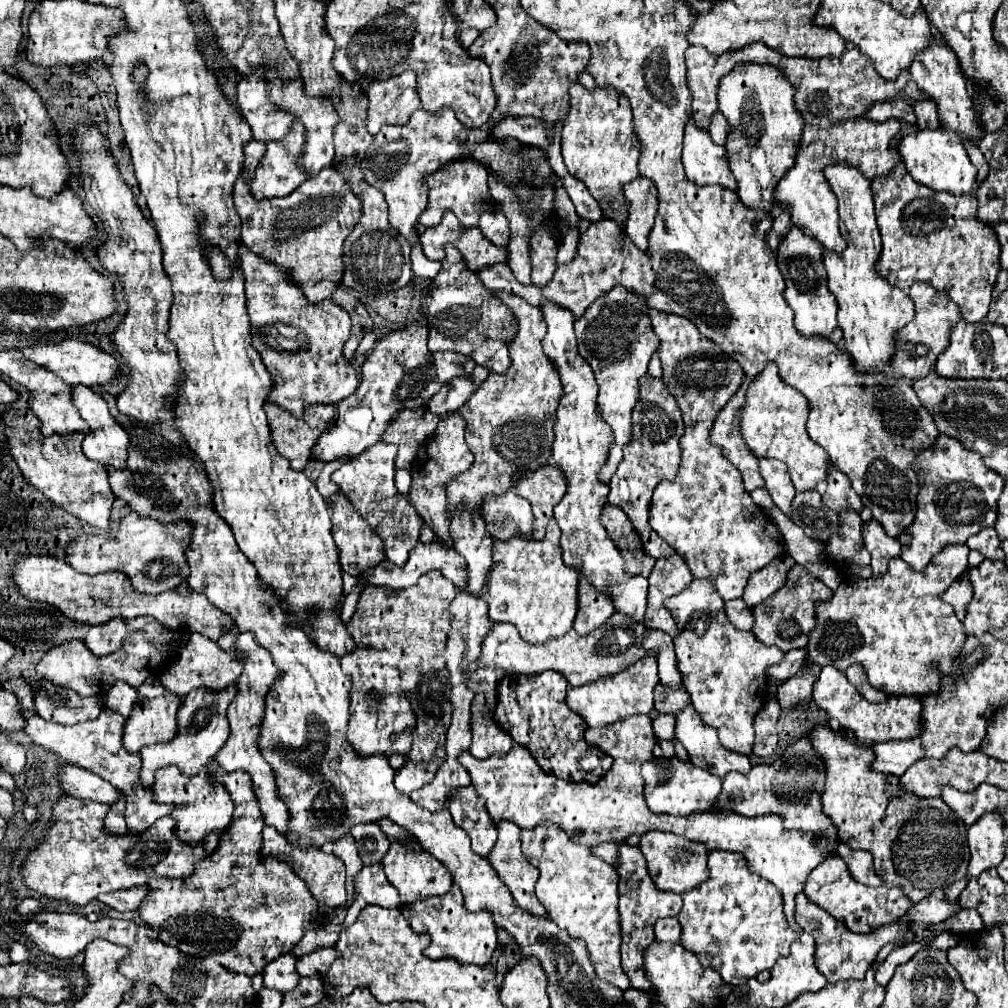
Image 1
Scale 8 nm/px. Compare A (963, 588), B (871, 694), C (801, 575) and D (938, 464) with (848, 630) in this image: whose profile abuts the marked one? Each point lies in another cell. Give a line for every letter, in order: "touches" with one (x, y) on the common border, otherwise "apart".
A: touches (949, 603)
B: touches (867, 677)
C: touches (815, 616)
D: touches (930, 558)

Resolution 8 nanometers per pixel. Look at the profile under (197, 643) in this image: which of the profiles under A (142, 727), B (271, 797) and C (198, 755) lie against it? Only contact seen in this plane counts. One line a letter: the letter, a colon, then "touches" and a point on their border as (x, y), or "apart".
A: touches (173, 694)
B: touches (242, 664)
C: touches (206, 689)

